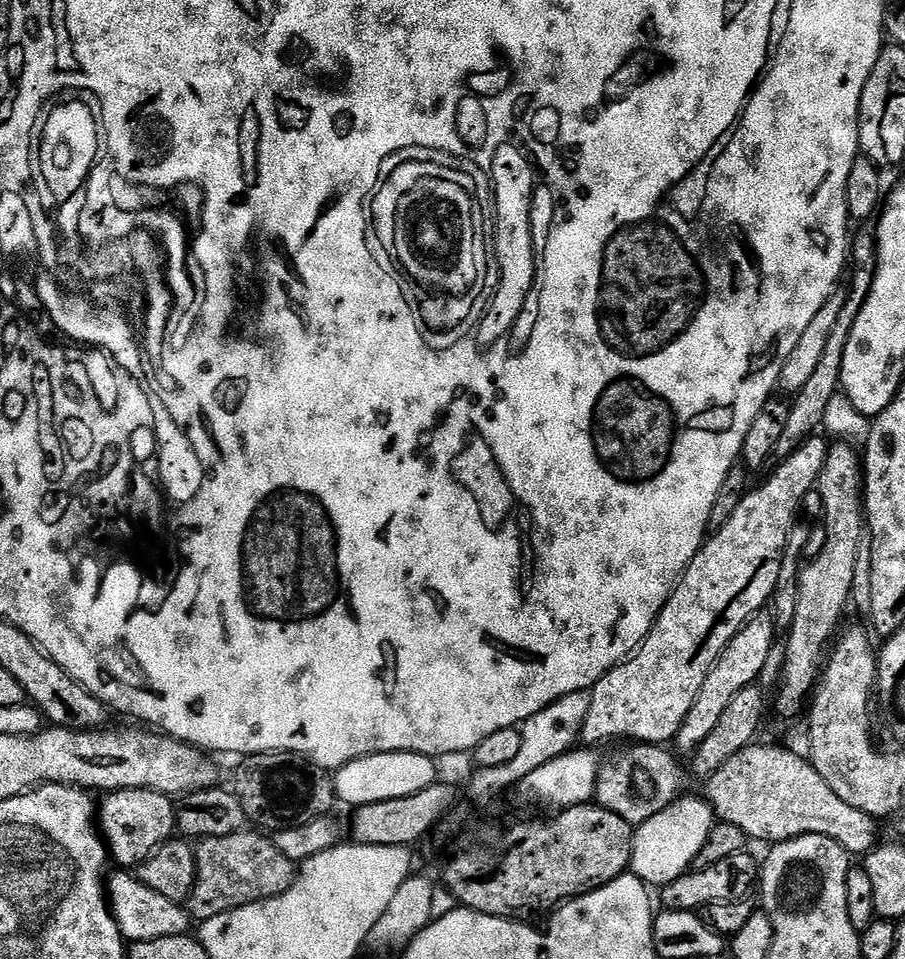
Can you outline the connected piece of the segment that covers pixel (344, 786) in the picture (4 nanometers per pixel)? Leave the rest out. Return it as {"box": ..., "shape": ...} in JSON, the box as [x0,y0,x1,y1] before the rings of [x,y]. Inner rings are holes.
{"box":[335,752,437,806],"shape":[[[383,752],[373,756],[363,756],[346,766],[335,769],[336,795],[351,806],[386,802],[390,798],[406,798],[410,794],[418,794],[418,790],[426,790],[437,783],[437,761],[431,756],[423,756],[417,752]]]}

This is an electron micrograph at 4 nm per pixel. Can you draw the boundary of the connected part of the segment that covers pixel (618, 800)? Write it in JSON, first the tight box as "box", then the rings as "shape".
{"box":[594,742,685,826],"shape":[[[636,742],[621,748],[624,749],[617,756],[601,763],[594,800],[606,810],[618,814],[618,818],[626,818],[628,824],[639,826],[654,818],[658,810],[666,810],[666,806],[685,795],[684,768],[667,752],[667,747],[658,744]]]}

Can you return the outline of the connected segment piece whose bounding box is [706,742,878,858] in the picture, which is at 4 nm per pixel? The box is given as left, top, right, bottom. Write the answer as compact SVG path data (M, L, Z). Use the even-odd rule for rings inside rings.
M754 742L748 748L743 748L722 770L707 777L708 793L706 799L712 805L712 811L717 821L738 826L749 841L765 840L765 845L781 844L784 840L793 840L806 834L822 834L838 842L853 857L863 858L877 847L877 821L870 814L862 810L854 810L847 802L842 802L826 781L822 774L814 770L811 760L798 755L787 746L775 748L774 745Z

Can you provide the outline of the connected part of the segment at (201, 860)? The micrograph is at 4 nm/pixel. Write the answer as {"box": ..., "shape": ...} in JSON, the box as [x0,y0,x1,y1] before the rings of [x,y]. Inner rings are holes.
{"box":[186,830,297,922],"shape":[[[256,830],[226,834],[226,838],[201,840],[195,845],[195,850],[196,881],[186,907],[189,917],[196,922],[226,914],[247,904],[278,898],[278,894],[286,894],[286,890],[290,890],[296,881],[297,861],[286,858],[271,838]]]}

